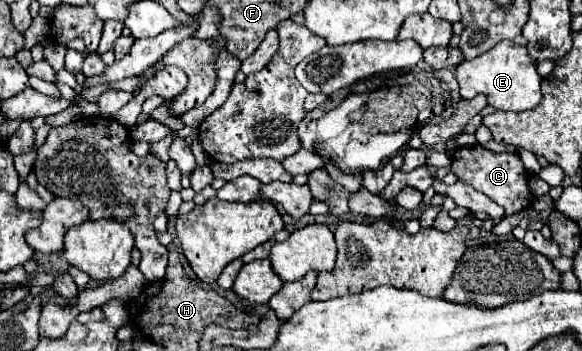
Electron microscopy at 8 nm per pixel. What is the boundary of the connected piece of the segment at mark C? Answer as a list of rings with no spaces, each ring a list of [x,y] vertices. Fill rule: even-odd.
[[[482,146],[458,148],[452,156],[452,172],[458,174],[458,180],[470,184],[472,188],[484,192],[490,200],[504,208],[504,218],[528,210],[534,204],[534,196],[528,190],[528,172],[518,154],[496,154]]]

